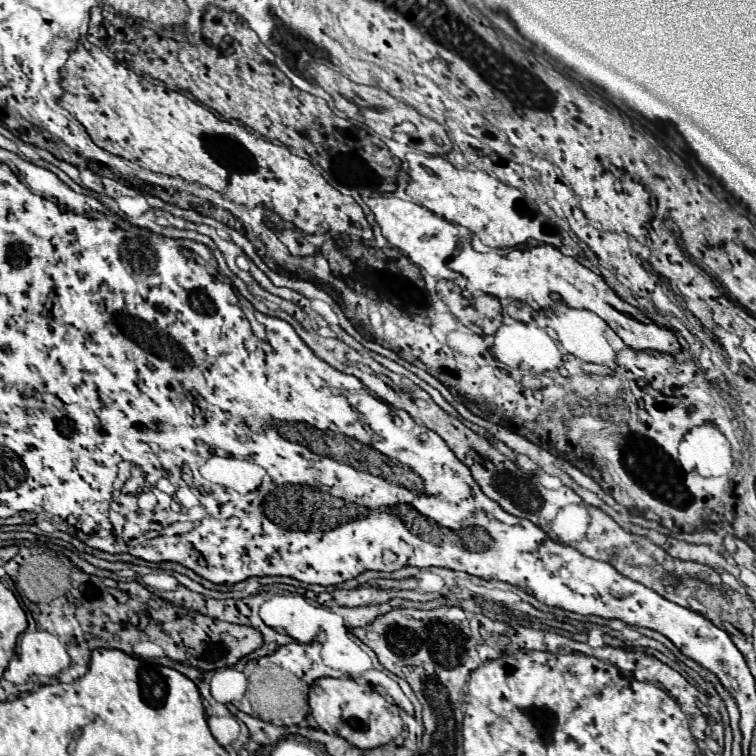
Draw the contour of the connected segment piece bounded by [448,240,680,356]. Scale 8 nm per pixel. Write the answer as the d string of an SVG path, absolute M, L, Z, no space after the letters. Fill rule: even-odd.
M464 240L458 246L458 254L450 258L448 266L454 272L460 272L468 280L466 284L468 292L484 292L496 298L514 298L514 300L530 304L534 310L554 306L556 296L558 296L564 304L572 308L582 308L582 310L590 310L598 314L624 340L624 344L634 350L664 352L672 356L680 352L678 334L672 328L654 324L640 308L622 300L604 282L602 276L584 268L572 256L564 256L554 246L540 246L540 248L532 246L528 250L510 250L506 256L500 256L496 250L490 250L486 254L474 252L470 242Z

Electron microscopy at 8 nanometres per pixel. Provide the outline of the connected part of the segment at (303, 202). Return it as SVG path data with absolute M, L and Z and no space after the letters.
M88 42L88 46L78 46L78 52L68 58L62 76L62 86L68 92L60 104L74 114L74 118L88 130L90 138L100 148L130 162L136 162L146 170L208 186L222 196L228 196L236 204L244 204L248 208L262 206L274 212L278 220L292 222L304 234L330 232L358 236L362 240L374 240L374 232L370 222L366 220L366 212L356 204L352 196L344 196L336 188L332 188L306 158L292 154L282 144L274 144L262 136L256 136L254 132L248 132L248 128L244 128L242 124L218 118L212 110L202 108L202 104L186 98L180 92L168 90L164 84L158 84L152 78L136 74L128 66L108 58L94 44Z

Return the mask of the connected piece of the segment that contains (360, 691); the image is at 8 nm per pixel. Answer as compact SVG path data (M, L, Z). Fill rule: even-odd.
M320 678L310 686L310 708L318 726L348 740L360 750L370 750L388 744L402 732L402 720L398 706L390 704L384 696L372 690L368 684L358 684L352 678Z

